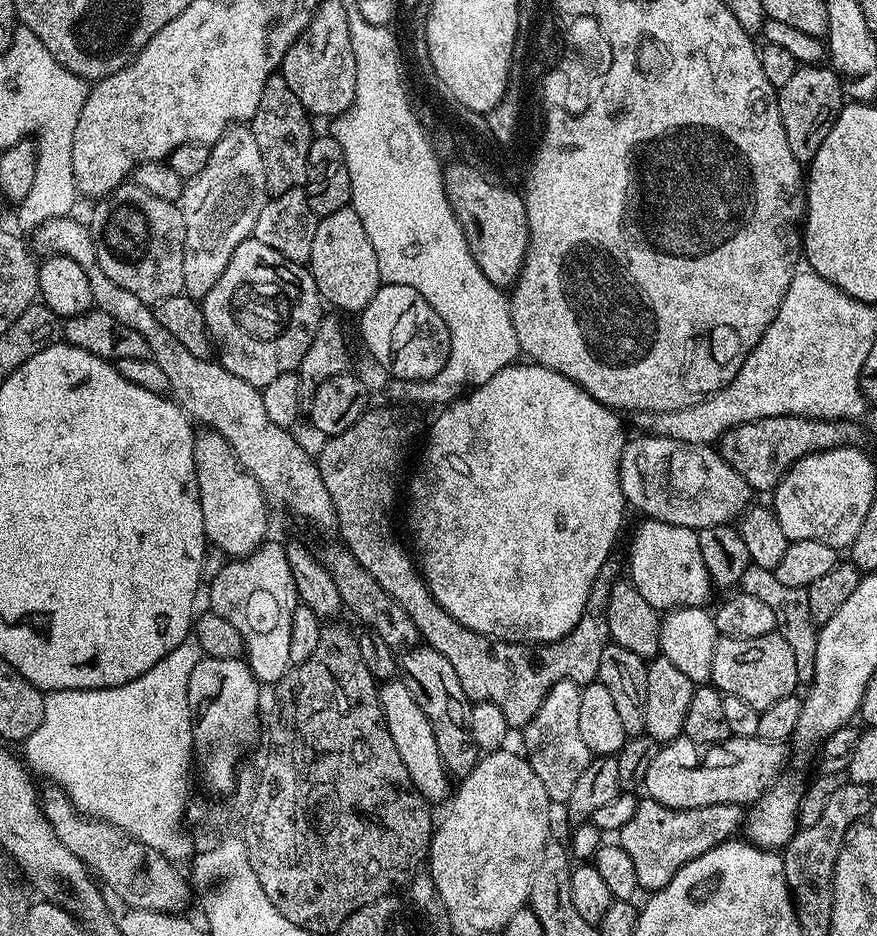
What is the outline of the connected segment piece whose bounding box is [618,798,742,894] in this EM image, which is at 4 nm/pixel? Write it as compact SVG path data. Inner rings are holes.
M651 798L640 800L634 818L618 833L620 847L630 854L636 871L636 883L645 893L665 888L670 880L694 858L725 843L742 820L738 804L715 804L701 808L671 808ZM737 823L737 824L736 824Z

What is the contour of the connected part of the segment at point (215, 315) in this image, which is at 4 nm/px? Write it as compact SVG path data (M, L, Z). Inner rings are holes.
M249 238L234 250L230 258L230 266L222 270L222 278L214 282L214 290L206 294L202 301L204 327L211 339L220 343L224 353L218 356L219 363L224 365L230 374L238 374L255 388L263 390L278 374L296 372L303 360L303 355L310 349L310 344L319 328L322 319L322 301L320 291L307 267L274 250L274 246L266 246L266 242L258 242Z

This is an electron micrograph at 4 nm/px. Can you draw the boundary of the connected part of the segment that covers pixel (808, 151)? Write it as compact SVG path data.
M823 63L797 66L790 82L778 89L778 110L786 130L786 142L790 142L790 150L801 165L811 165L814 154L818 154L822 142L826 142L826 136L845 103L844 87L840 85L839 76Z

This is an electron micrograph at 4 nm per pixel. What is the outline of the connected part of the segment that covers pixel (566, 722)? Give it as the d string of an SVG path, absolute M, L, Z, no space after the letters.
M573 680L558 682L546 694L540 707L540 713L534 721L535 727L540 727L540 741L532 748L530 763L534 772L538 774L538 778L542 778L542 786L546 786L549 801L556 806L559 804L560 806L567 805L570 794L578 783L578 778L582 778L586 766L591 764L594 759L591 750L586 746L586 742L582 742L582 733L578 730L578 709L582 706L581 691L581 685L575 684Z

